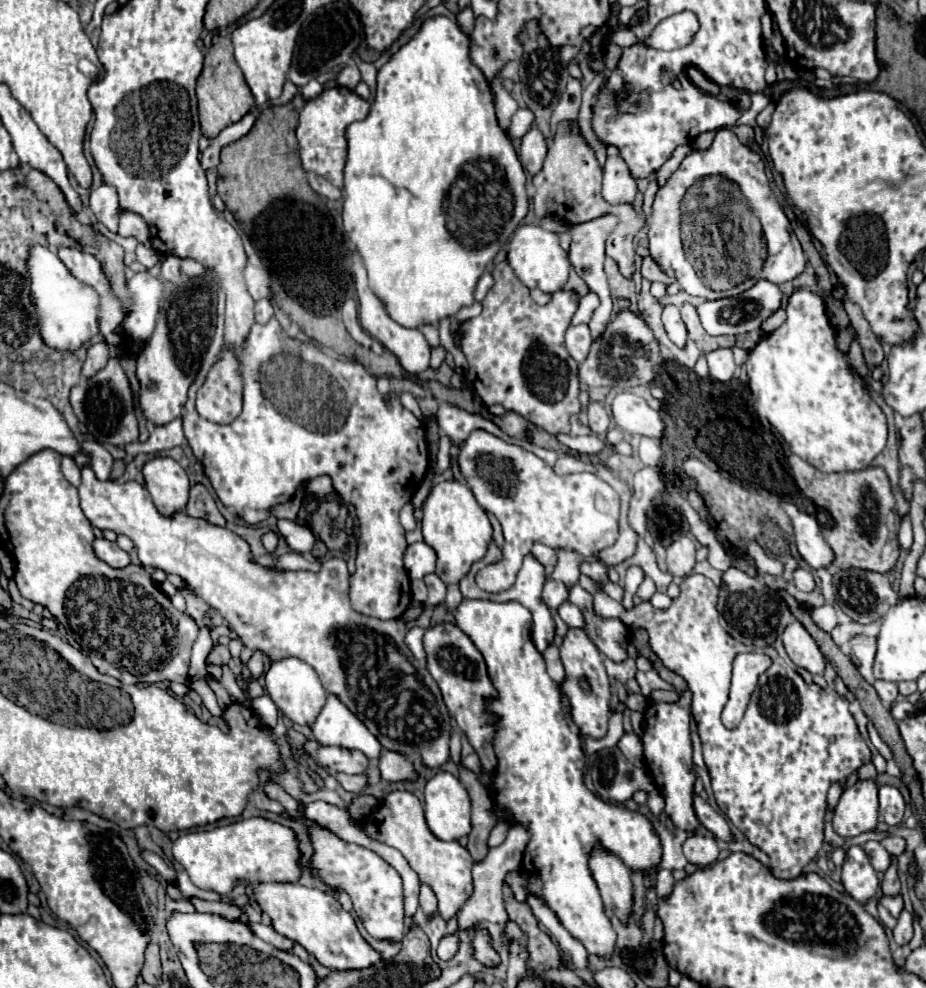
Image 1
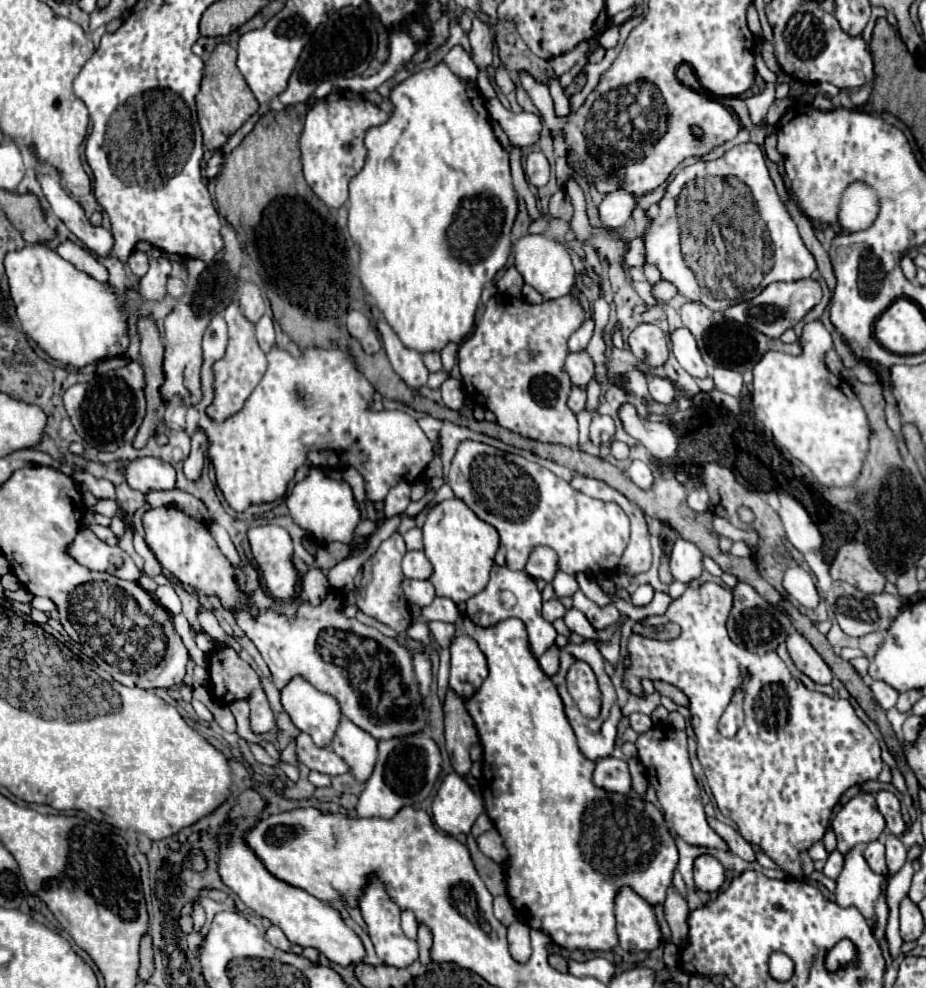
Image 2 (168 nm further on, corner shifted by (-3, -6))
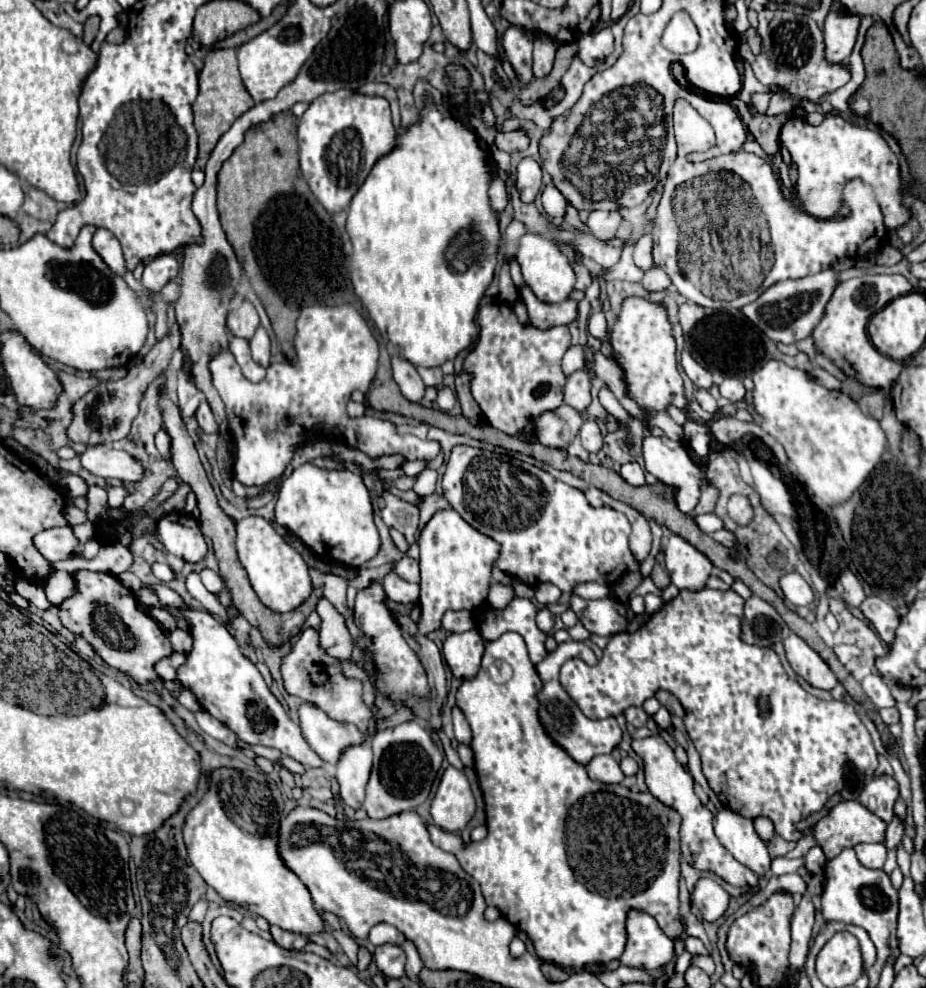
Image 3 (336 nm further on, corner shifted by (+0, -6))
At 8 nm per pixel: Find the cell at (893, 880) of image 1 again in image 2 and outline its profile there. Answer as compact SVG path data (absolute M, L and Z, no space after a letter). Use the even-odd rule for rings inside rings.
M889 836L885 842L885 848L887 848L887 868L889 868L889 876L891 876L903 868L903 862L907 860L907 850L899 842L897 836Z

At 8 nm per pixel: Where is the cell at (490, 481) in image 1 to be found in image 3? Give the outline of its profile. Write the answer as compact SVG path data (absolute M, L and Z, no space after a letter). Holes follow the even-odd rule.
M456 446L448 460L448 468L442 480L444 498L450 506L478 532L494 538L500 548L500 558L496 566L524 582L528 586L536 586L542 582L550 582L562 590L562 594L570 594L578 582L598 582L606 586L614 586L624 574L640 570L634 554L628 548L630 536L630 522L622 512L612 508L594 508L588 504L582 490L572 488L548 472L534 468L530 464L512 464L510 456L502 456L496 452L470 448L470 446ZM520 472L534 476L534 484L526 486L520 482Z

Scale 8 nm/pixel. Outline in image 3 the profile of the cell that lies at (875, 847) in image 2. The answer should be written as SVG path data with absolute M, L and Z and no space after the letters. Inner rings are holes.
M856 844L856 856L866 868L882 868L886 862L886 846L884 844Z

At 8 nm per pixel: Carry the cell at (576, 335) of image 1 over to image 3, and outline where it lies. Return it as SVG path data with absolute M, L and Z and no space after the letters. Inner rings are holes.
M578 370L572 376L568 376L564 386L564 404L572 406L574 410L582 414L590 406L590 380L586 372Z

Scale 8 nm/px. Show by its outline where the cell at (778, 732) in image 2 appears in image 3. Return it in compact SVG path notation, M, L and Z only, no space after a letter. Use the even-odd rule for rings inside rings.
M710 588L700 590L700 592L680 590L680 594L678 594L674 600L666 602L656 614L652 614L652 618L650 618L640 630L636 630L634 634L628 634L628 632L624 632L624 634L614 634L614 636L610 638L610 642L606 644L604 654L602 654L603 657L600 658L600 662L598 662L596 666L588 666L586 662L582 662L582 660L578 660L578 658L568 660L568 662L562 666L562 670L560 670L560 684L564 686L564 690L568 692L568 696L580 706L582 714L588 716L588 718L594 718L594 720L596 720L596 718L618 716L618 714L622 714L628 706L642 706L642 702L644 702L646 698L652 698L652 696L656 694L658 688L660 688L660 690L668 690L670 694L674 694L674 696L680 700L680 704L682 704L684 710L686 710L686 716L684 716L686 732L688 732L690 740L694 742L696 750L698 750L700 756L702 756L702 770L704 770L704 776L706 776L710 788L714 790L714 794L718 796L718 800L720 800L726 808L730 808L730 810L734 810L734 812L738 812L738 814L742 814L742 816L746 816L746 818L750 818L750 820L754 820L754 818L758 818L758 816L766 816L766 818L770 818L770 820L774 822L776 834L780 834L784 840L798 840L802 834L794 828L794 824L796 824L798 820L810 816L812 812L818 812L818 810L826 804L826 800L828 800L832 794L836 794L836 792L842 790L842 786L844 786L844 778L842 778L844 762L852 762L852 764L856 764L856 768L858 768L864 776L868 776L868 774L872 776L874 770L878 768L876 750L874 750L874 744L872 744L872 738L870 738L866 726L860 722L856 710L854 710L850 704L846 704L846 702L836 702L836 700L824 702L824 700L818 700L816 696L808 694L796 680L788 678L788 674L784 672L784 668L782 668L782 664L780 664L780 658L776 656L776 652L774 652L772 648L752 646L752 644L746 644L746 642L740 638L740 622L742 622L742 620L744 620L744 598L738 596L738 594L734 594L734 590L726 590L726 592L710 590Z

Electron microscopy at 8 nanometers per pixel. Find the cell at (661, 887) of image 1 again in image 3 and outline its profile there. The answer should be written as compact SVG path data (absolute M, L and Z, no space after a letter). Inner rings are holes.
M688 936L688 938L684 938L684 944L686 944L686 950L688 950L690 954L702 954L702 956L708 954L708 950L704 948L704 944L702 944L698 938Z

